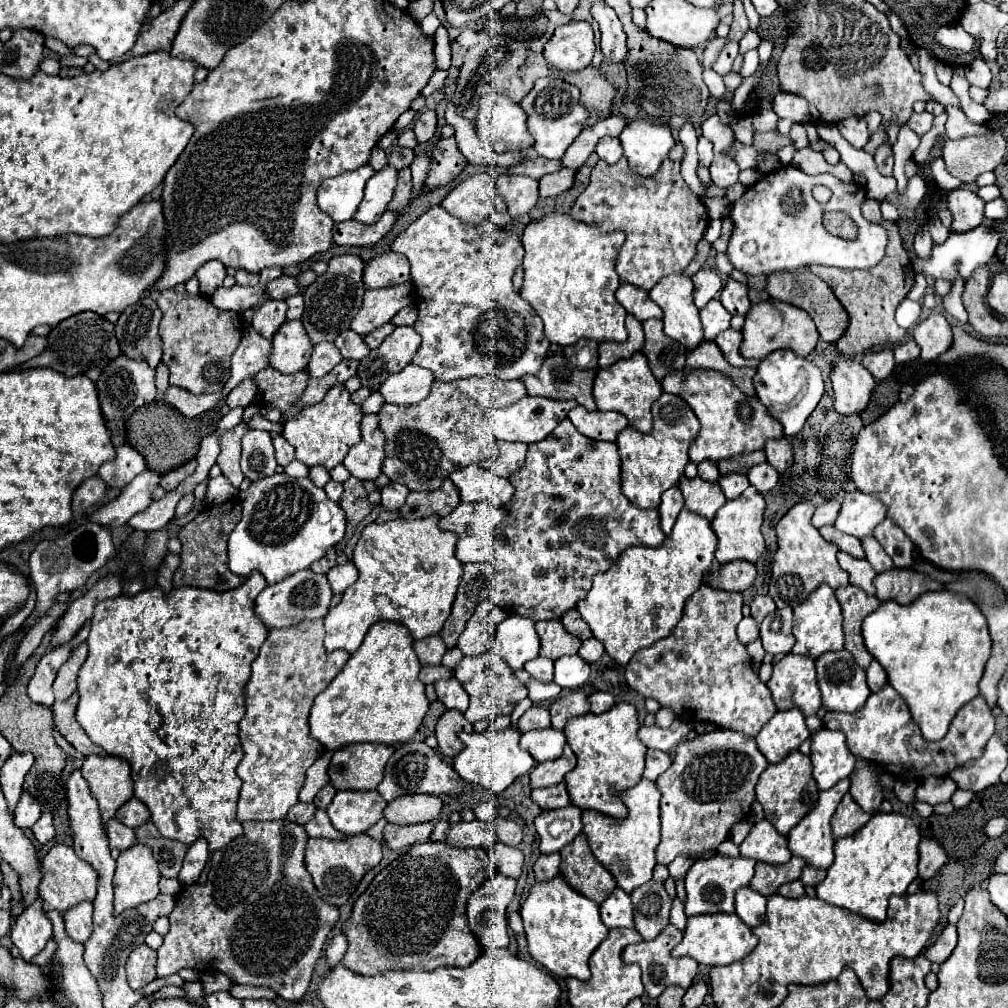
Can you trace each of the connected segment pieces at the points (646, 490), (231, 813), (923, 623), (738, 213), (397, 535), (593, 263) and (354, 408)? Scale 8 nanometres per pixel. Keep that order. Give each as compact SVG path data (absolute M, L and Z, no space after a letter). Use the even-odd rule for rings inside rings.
M663 393L653 405L653 433L637 433L635 429L621 431L617 447L621 453L621 489L623 495L639 509L657 509L661 495L675 487L689 463L689 447L699 435L699 421L691 407L677 395Z
M253 571L241 587L227 591L227 593L217 593L211 589L195 589L195 587L171 589L169 593L163 593L161 589L149 589L134 596L120 595L109 601L101 601L95 607L95 615L91 619L91 635L87 639L89 657L79 671L79 683L77 683L77 691L79 691L77 721L83 727L83 731L89 735L89 739L101 745L107 755L121 757L131 765L131 775L135 781L135 797L147 805L151 813L151 821L157 825L159 833L167 839L191 845L195 839L205 837L209 841L209 849L217 851L225 847L231 839L243 835L243 829L235 819L237 797L243 785L235 773L237 765L243 759L243 747L237 735L239 735L239 721L245 715L243 689L251 677L251 663L257 657L257 651L269 633L265 631L265 627L261 627L261 621L253 615L255 599L265 587L267 587L267 581L263 579L263 575Z
M951 591L925 593L911 605L899 605L895 601L881 603L881 607L863 621L863 639L865 647L885 669L889 685L893 685L901 699L907 703L921 733L929 741L943 739L957 711L979 693L977 685L992 648L985 615L971 599Z
M793 165L771 171L733 203L729 215L733 221L733 231L727 245L727 259L745 275L773 275L779 271L789 273L809 265L871 269L883 259L887 235L881 225L873 225L863 219L859 211L863 199L865 189L861 185L843 183L829 173L811 177ZM815 185L825 185L833 191L825 205L813 199L811 191ZM831 211L843 211L855 221L859 231L853 241L833 237L823 229L821 219Z
M427 517L427 519L395 519L387 523L371 523L363 529L361 539L355 545L353 551L353 563L359 571L359 579L349 591L343 593L343 599L337 607L333 607L325 617L325 649L345 649L347 653L355 653L369 631L369 627L377 621L395 621L405 625L413 639L425 639L431 635L437 635L443 629L443 623L447 621L451 613L451 605L457 593L457 587L461 583L463 567L455 557L455 543L457 537L451 531L441 531L437 527L439 517Z
M553 213L541 221L533 221L523 231L523 287L521 297L543 319L545 337L557 345L575 345L579 339L597 343L627 339L625 309L615 299L619 275L615 261L625 235L601 235L595 227L583 225L569 215Z
M337 385L333 387L333 391L329 391L329 395L325 395L321 403L309 405L293 419L289 419L283 427L283 437L295 447L295 457L301 463L309 467L321 465L327 471L331 471L333 467L343 463L349 449L361 441L359 431L361 417L363 417L361 407L351 401L351 395L343 385Z

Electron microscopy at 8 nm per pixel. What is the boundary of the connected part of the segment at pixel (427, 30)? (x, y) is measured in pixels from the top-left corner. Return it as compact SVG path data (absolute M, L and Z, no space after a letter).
M429 13L429 15L419 23L419 27L421 27L421 31L423 31L425 35L433 35L439 25L441 25L441 21L439 21L433 13Z

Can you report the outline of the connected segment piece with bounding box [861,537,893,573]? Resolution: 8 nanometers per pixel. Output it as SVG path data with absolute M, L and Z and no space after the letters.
M873 537L863 539L861 543L863 543L863 551L865 551L867 561L873 565L873 569L875 569L877 573L883 573L883 571L893 569L893 559L879 547L879 543L877 543Z

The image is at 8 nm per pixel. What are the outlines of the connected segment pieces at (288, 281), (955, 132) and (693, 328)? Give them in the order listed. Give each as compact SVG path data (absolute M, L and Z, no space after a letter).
M281 275L279 279L271 281L267 285L267 295L269 297L277 297L277 299L289 299L291 295L297 295L297 293L303 293L303 287L297 283L295 277L287 277L287 275Z
M945 107L949 119L947 119L947 137L949 139L963 139L963 137L973 137L973 135L985 135L991 133L987 131L987 127L973 127L973 123L969 123L969 119L965 117L963 111L955 109L955 107Z
M669 275L649 291L663 309L665 335L685 345L689 351L703 341L699 309L693 303L693 283L685 275Z

